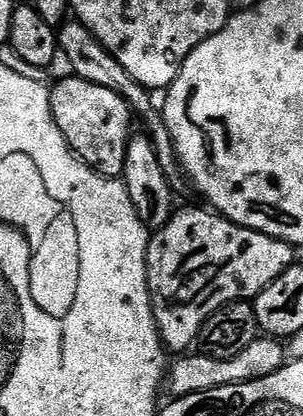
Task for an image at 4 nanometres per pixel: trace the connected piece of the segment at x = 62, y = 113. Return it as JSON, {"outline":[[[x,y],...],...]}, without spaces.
{"outline":[[[69,74],[67,78],[51,84],[48,92],[50,109],[54,113],[58,129],[62,129],[62,137],[66,137],[72,152],[97,175],[105,175],[107,179],[120,179],[126,165],[128,142],[134,134],[132,108],[125,99],[118,97],[118,93],[102,89],[102,85],[82,81],[73,74]]]}

